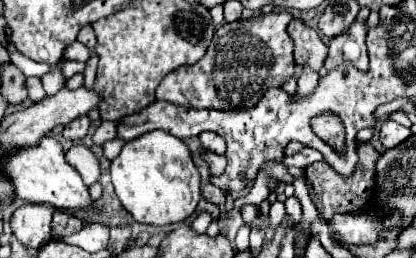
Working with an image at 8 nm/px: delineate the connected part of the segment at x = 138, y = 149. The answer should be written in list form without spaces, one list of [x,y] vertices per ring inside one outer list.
[[[151,131],[131,139],[111,161],[111,179],[115,193],[127,213],[139,223],[167,225],[187,219],[201,197],[199,169],[191,159],[189,147],[163,131]]]

